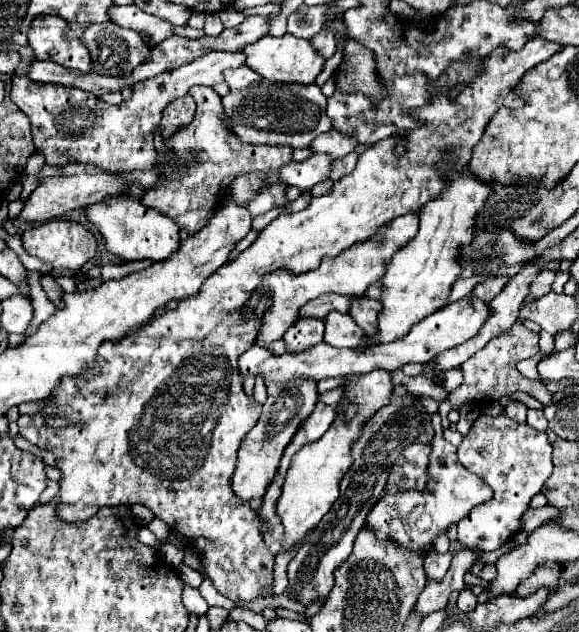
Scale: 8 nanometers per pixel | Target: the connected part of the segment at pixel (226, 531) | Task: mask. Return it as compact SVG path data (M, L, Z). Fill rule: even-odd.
M537 32L521 50L497 48L497 50L491 52L491 56L487 56L485 60L471 60L471 62L455 60L455 62L451 62L451 66L449 66L437 80L433 80L433 82L435 82L435 84L433 84L433 94L435 94L435 96L431 96L431 100L429 100L425 106L415 108L415 112L411 110L411 118L415 118L415 120L421 124L419 128L413 128L413 130L407 130L407 132L399 132L399 134L395 134L395 136L389 136L389 138L385 138L385 140L369 146L363 154L359 154L357 166L355 166L355 170L353 170L351 174L347 174L347 176L343 176L341 180L333 182L333 186L331 186L331 190L329 190L327 194L317 196L317 198L313 196L311 202L309 202L309 206L307 206L305 210L295 212L295 214L281 214L277 220L269 222L269 224L265 226L265 230L259 234L259 238L257 238L247 250L243 250L235 260L231 260L229 264L225 264L215 276L211 276L211 280L205 280L205 282L203 282L203 288L201 288L201 292L199 292L197 296L179 300L179 304L177 304L175 310L167 310L167 312L163 312L161 316L155 316L153 320L147 320L147 324L135 328L135 332L129 332L127 336L123 336L123 338L119 338L119 340L107 340L107 342L103 342L103 344L99 346L97 356L95 356L95 364L93 364L91 368L87 368L87 372L81 372L79 376L63 376L63 380L59 382L59 388L55 388L55 392L49 396L49 400L45 402L45 406L43 406L41 412L21 414L19 420L17 420L17 424L19 424L19 434L21 434L25 440L29 440L31 444L39 446L41 450L53 452L55 464L57 464L57 468L61 470L59 502L57 502L57 508L55 508L55 510L57 510L57 516L59 516L63 522L73 524L73 522L83 522L83 520L91 518L91 516L93 516L99 508L103 508L103 506L119 506L119 504L131 506L131 504L139 502L139 504L143 504L143 506L147 506L159 520L167 522L173 532L185 536L185 540L187 540L191 546L197 548L195 554L197 554L197 558L199 558L201 564L203 564L205 576L213 582L213 586L215 586L223 596L227 596L227 598L231 598L231 600L235 600L235 602L239 602L239 600L243 600L243 602L245 602L245 600L255 600L255 598L261 594L261 588L271 586L275 556L273 556L271 550L265 546L263 538L259 538L259 526L261 526L259 514L257 514L257 512L233 512L233 510L239 508L243 502L241 502L241 498L239 498L239 496L233 492L233 488L231 488L231 476L233 476L233 470L235 470L235 464L237 464L239 444L241 444L241 440L245 438L245 434L257 424L259 414L261 414L261 404L255 402L255 398L249 398L249 396L245 394L245 390L243 390L243 378L241 378L239 364L237 364L239 356L241 356L243 352L247 352L247 348L251 348L251 346L255 344L255 338L257 338L259 328L261 328L261 324L263 324L263 314L271 308L271 300L269 300L265 294L261 294L261 296L259 296L259 302L257 302L249 312L243 314L247 302L251 300L251 294L253 294L253 292L259 294L259 292L265 288L265 286L261 284L261 278L263 278L265 274L273 272L273 270L287 268L287 270L293 270L293 272L297 272L297 274L307 272L307 270L315 270L315 268L321 264L321 258L325 258L325 256L335 258L335 256L339 256L343 250L347 250L347 248L351 248L353 244L357 244L357 242L369 238L371 234L375 234L383 224L391 222L393 218L403 216L403 214L410 212L419 212L421 206L423 206L429 198L435 198L435 196L439 194L439 188L443 188L443 180L441 180L439 174L433 170L433 162L439 162L439 160L441 160L443 148L445 148L445 150L449 148L449 152L457 158L457 168L463 168L463 166L471 160L471 152L463 152L463 154L461 154L459 148L473 148L473 146L481 140L487 122L491 120L491 116L493 116L499 108L503 108L503 106L521 108L525 100L523 100L515 90L519 88L519 82L521 82L523 74L529 72L529 70L533 70L537 64L549 60L549 58L551 58L553 54L557 54L561 48L563 48L561 44L549 42L549 40L545 40L545 38ZM457 86L461 86L459 96L455 96L455 98L449 96L449 98L447 98L447 92L451 92L451 88L457 88ZM399 138L403 138L403 148L405 148L401 154L395 152L395 146L397 146ZM221 386L227 386L227 392L221 392ZM47 416L67 418L67 420L71 420L73 424L71 424L71 426L63 426L63 428L51 428L51 426L47 426Z

